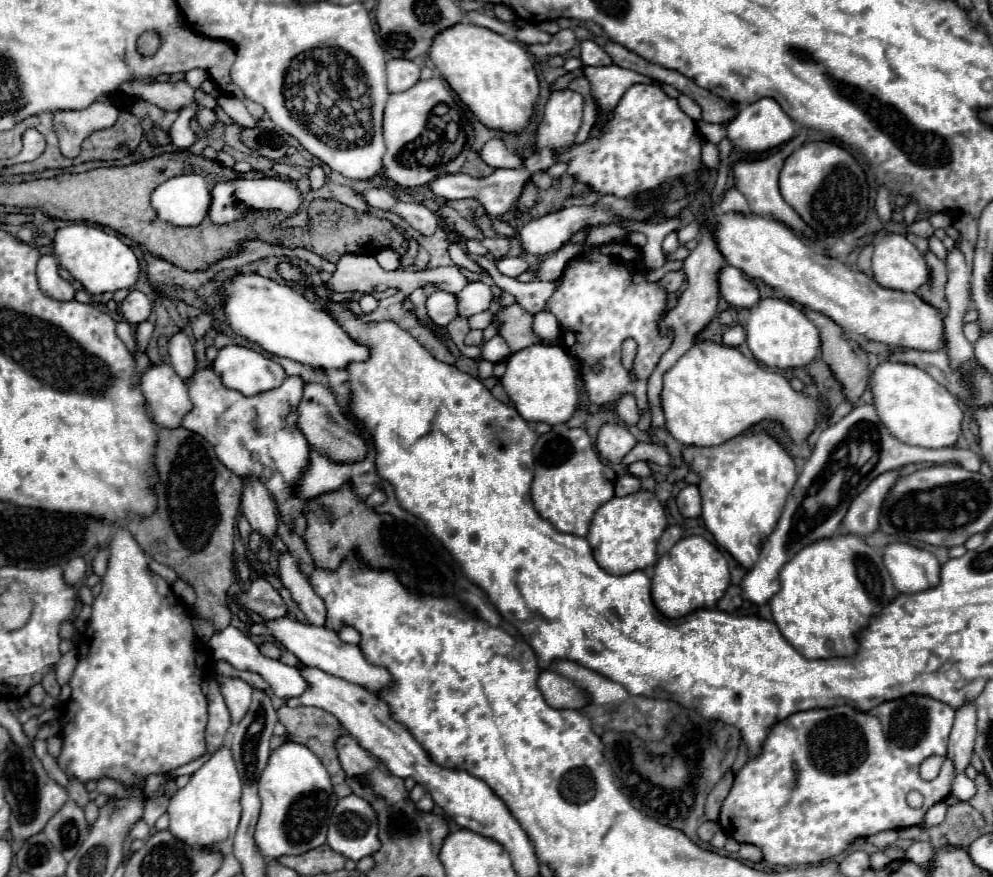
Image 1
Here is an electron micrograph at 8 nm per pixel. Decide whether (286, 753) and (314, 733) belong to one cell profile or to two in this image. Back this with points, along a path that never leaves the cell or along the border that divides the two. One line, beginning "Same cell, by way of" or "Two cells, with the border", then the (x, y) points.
Two cells, with the border (272, 749), (278, 748), (286, 741), (291, 741), (303, 744), (303, 746), (312, 750), (325, 765), (327, 772), (329, 772), (338, 799)

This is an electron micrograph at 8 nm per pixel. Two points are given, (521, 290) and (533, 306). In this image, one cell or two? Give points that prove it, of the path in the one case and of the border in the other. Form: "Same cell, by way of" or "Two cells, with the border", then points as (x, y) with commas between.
Same cell, by way of (525, 299)

